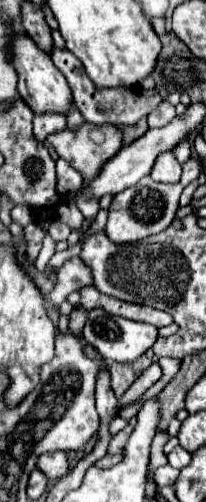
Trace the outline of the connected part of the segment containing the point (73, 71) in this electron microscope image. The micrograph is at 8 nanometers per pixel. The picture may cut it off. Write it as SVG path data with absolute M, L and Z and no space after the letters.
M52 45L52 53L50 53L54 65L64 73L70 89L72 89L72 97L74 103L78 105L78 109L82 111L84 119L88 123L110 123L110 125L136 125L136 121L144 115L148 115L160 101L162 97L156 91L144 91L138 87L136 89L96 89L96 85L90 81L90 77L86 77L86 71L82 69L80 61L68 51L68 49L60 49L56 45Z

